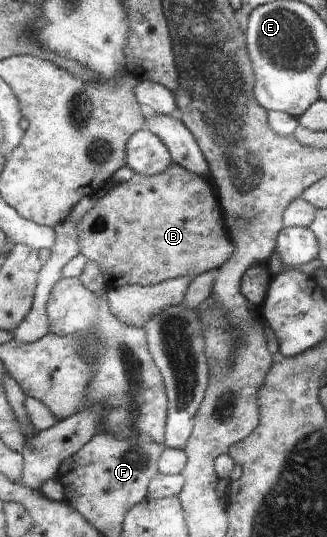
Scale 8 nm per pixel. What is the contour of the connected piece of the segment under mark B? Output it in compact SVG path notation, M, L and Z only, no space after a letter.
M176 163L172 164L166 172L160 173L159 175L134 173L130 180L114 184L114 186L106 192L102 192L104 198L95 201L94 206L77 220L75 227L77 230L77 241L80 253L89 261L94 261L100 265L106 282L108 282L108 287L121 287L131 284L155 285L176 277L190 276L193 278L202 273L213 273L214 281L218 278L221 268L229 262L235 253L235 248L227 236L224 236L224 230L222 230L222 212L220 212L220 206L218 206L218 202L216 202L216 198L214 198L214 192L212 192L212 188L210 188L208 182L198 182L198 180L202 179L201 176L194 174L191 170Z

